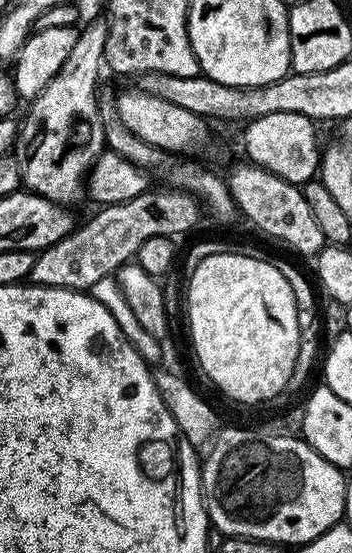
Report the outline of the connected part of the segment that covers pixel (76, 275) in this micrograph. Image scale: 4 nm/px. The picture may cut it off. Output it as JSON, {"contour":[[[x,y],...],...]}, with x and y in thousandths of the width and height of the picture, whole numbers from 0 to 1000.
{"contour":[[[438,340],[418,342],[412,351],[386,354],[375,362],[361,365],[344,365],[327,373],[290,373],[281,378],[281,387],[267,387],[244,403],[213,407],[210,418],[193,427],[182,427],[182,434],[170,434],[159,441],[148,441],[136,448],[105,454],[97,476],[91,477],[91,492],[82,499],[82,508],[102,517],[145,517],[148,521],[170,521],[173,524],[230,524],[250,528],[261,521],[261,514],[273,514],[273,506],[295,506],[298,503],[324,499],[344,481],[366,476],[372,468],[389,461],[398,441],[409,441],[409,434],[432,434],[432,427],[466,427],[469,430],[494,430],[509,427],[506,423],[528,423],[551,407],[563,401],[563,380],[568,387],[568,367],[563,360],[543,354],[543,351],[526,351],[517,344],[500,344],[491,340],[457,340],[460,344],[438,344]]]}

